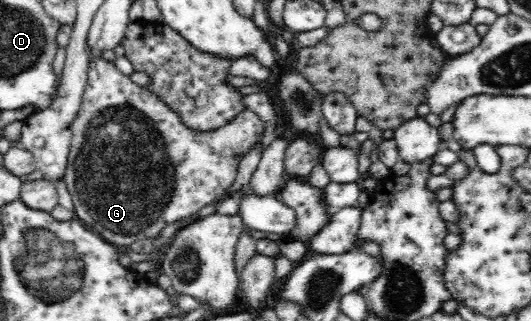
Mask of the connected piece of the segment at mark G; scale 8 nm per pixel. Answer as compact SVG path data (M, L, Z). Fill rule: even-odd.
M101 52L95 54L95 58L89 60L89 69L87 74L88 80L84 87L82 104L77 112L74 124L72 124L72 142L70 145L69 162L67 165L66 175L63 180L66 182L67 191L70 192L72 201L74 202L75 214L86 222L88 226L92 226L99 236L105 241L117 246L129 246L136 240L143 238L155 237L164 230L168 224L174 224L178 220L190 218L192 214L200 211L205 206L217 202L221 196L224 196L230 187L234 184L234 180L238 176L238 167L241 159L254 148L254 144L260 143L267 124L253 110L246 109L244 112L236 115L232 122L228 122L226 126L217 128L212 132L197 132L185 126L180 119L180 115L174 109L166 105L154 91L148 89L148 86L139 86L130 79L130 75L124 75L112 61L102 58Z

